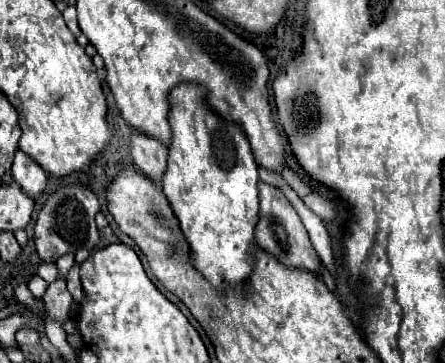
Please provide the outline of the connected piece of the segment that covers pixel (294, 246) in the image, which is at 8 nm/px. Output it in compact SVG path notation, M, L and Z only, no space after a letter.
M258 183L258 191L260 191L260 213L258 213L258 223L256 223L256 243L266 249L268 253L272 253L276 259L280 259L284 265L292 265L292 267L304 267L310 269L312 273L318 275L318 265L320 259L316 255L316 251L310 245L308 233L298 217L298 213L294 211L292 203L284 197L284 193L268 183Z

